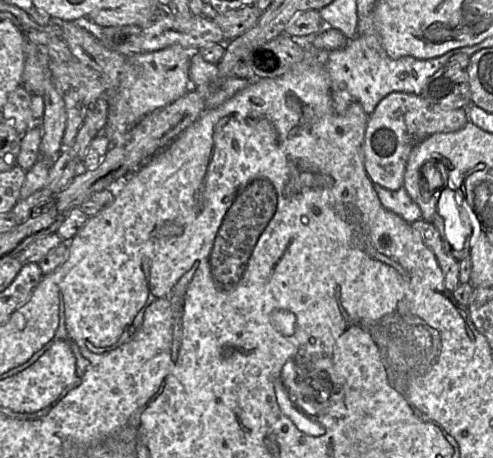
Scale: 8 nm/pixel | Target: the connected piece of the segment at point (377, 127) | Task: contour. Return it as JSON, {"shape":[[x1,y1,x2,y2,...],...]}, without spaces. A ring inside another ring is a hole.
{"shape":[[392,92,384,97,369,116,364,135,364,167,374,184,397,190,403,186,407,160,412,149,436,133,462,129,469,122,467,108,445,109,420,95]]}

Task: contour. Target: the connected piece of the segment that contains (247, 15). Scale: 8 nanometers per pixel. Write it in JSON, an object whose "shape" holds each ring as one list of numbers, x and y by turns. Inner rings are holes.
{"shape":[[250,5,217,14,212,21,219,26,228,42,252,28,261,14,262,12,255,5]]}

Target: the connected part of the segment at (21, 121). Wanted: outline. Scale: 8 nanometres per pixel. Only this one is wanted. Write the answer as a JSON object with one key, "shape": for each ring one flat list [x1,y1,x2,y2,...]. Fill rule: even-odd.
{"shape":[[23,85,15,88,8,96,7,102,2,108,4,122,8,125,14,127,19,134,24,134,30,127,37,125,38,120,34,119,33,113,31,110,31,95,28,90]]}

